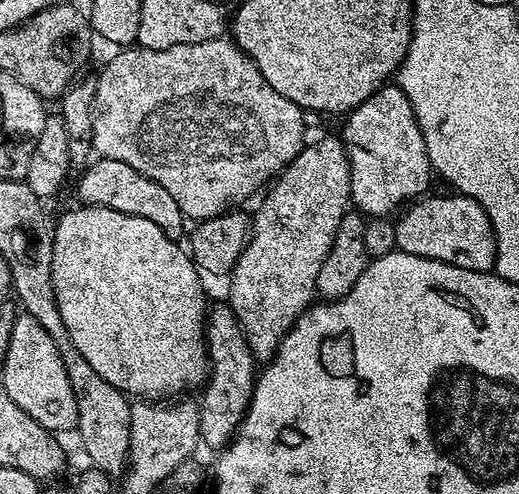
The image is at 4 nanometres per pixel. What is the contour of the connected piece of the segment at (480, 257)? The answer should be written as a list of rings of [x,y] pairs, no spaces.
[[[430,196],[415,200],[405,210],[406,214],[394,221],[398,249],[408,255],[436,259],[456,267],[464,267],[468,271],[491,272],[494,260],[498,257],[498,241],[494,238],[494,224],[488,219],[486,209],[471,197]]]

